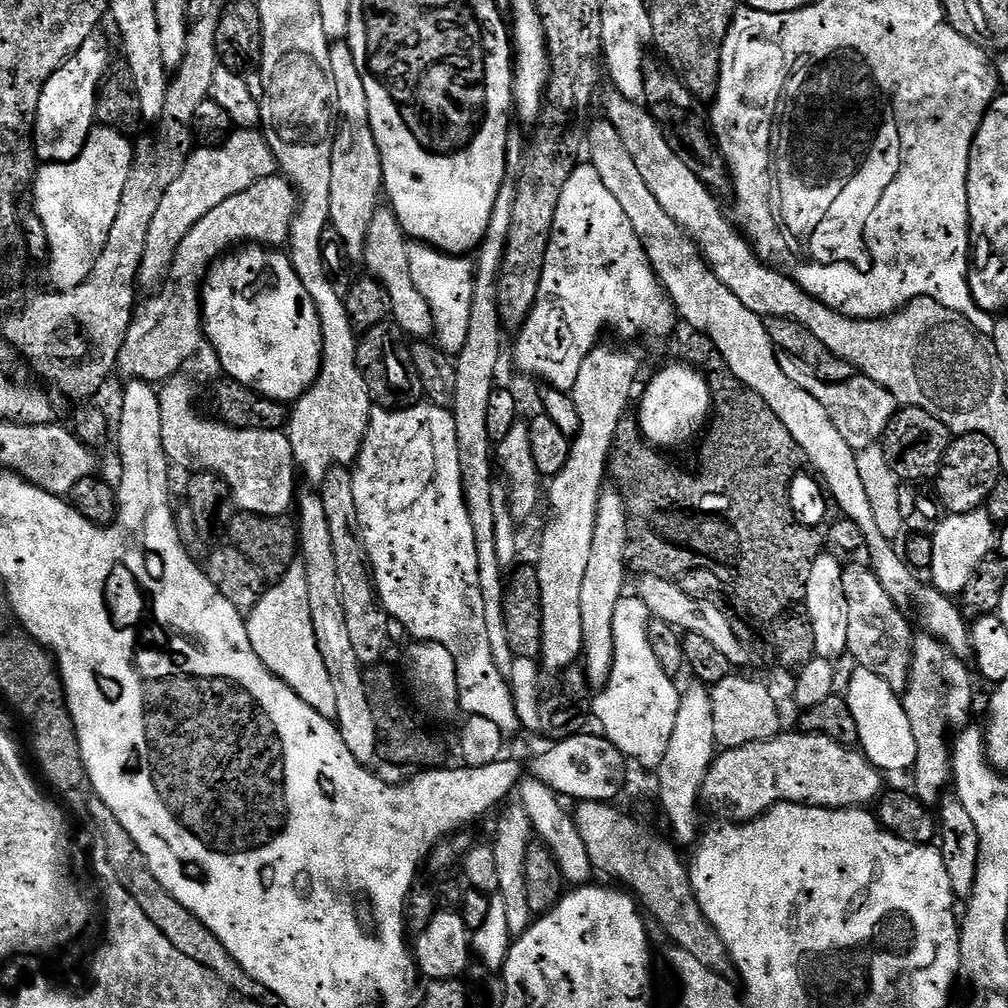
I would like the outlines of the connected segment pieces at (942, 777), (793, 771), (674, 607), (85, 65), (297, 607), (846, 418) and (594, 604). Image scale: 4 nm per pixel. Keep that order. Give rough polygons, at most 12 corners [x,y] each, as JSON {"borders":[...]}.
{"borders":[[[927,634],[912,641],[902,694],[914,734],[914,794],[952,781],[951,728],[969,727],[972,676]],[[799,730],[721,751],[702,800],[732,822],[775,804],[864,808],[885,777]],[[641,575],[655,619],[708,639],[733,666],[749,645],[723,607],[698,602],[676,580]],[[91,36],[46,82],[36,159],[82,154],[109,71]],[[303,563],[265,591],[250,646],[318,714],[338,702],[322,662]],[[781,352],[786,378],[822,402],[852,448],[873,447],[898,405],[863,374],[828,384]],[[615,487],[598,498],[582,578],[582,667],[608,685],[614,609],[625,595],[628,508]]]}

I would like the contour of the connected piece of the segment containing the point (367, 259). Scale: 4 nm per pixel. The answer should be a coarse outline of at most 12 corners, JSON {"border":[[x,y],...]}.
{"border":[[377,207],[363,267],[390,294],[391,319],[420,342],[434,314],[410,275],[409,237]]}

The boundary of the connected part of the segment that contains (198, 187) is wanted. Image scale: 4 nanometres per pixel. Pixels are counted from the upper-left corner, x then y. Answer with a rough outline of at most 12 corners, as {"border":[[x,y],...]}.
{"border":[[263,131],[197,147],[146,234],[139,287],[164,283],[214,206],[277,175]]}

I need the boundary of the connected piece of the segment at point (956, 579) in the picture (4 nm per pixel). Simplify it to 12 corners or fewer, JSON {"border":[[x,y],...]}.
{"border":[[987,511],[945,515],[933,540],[931,583],[959,597],[993,551]]}

